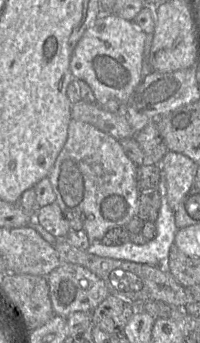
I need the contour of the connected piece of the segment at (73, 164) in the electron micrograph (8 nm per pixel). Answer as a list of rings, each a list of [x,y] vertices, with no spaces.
[[[71,118],[66,142],[47,178],[55,193],[55,202],[67,219],[70,229],[83,229],[91,242],[101,241],[107,231],[125,226],[134,216],[137,216],[140,194],[137,187],[137,166],[125,154],[118,140],[89,123]]]

